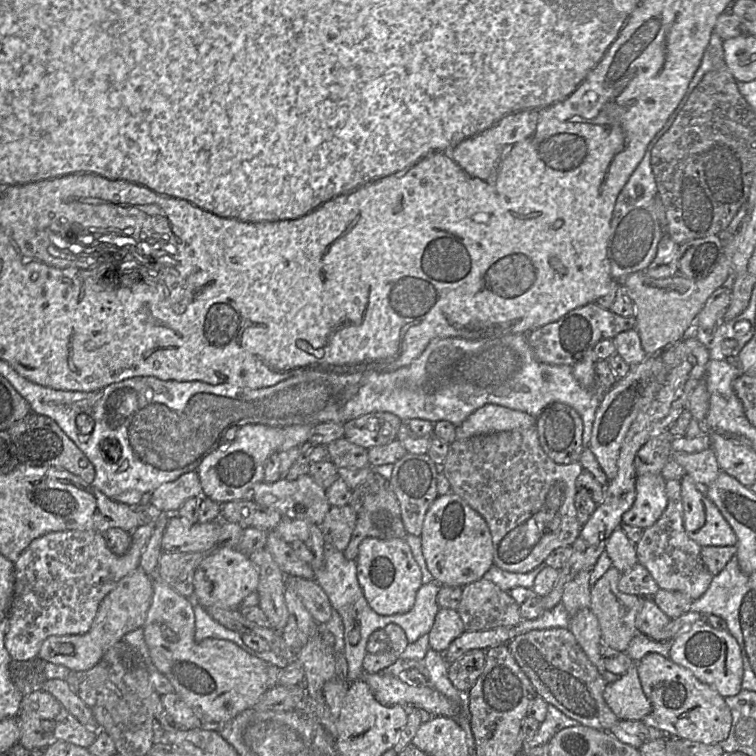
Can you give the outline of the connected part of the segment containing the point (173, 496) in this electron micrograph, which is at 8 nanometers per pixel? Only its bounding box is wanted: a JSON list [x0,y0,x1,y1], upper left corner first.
[146,472,203,514]

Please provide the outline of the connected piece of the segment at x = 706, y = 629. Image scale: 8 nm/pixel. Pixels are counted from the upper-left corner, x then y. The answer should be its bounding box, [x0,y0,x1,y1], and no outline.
[668,621,743,697]

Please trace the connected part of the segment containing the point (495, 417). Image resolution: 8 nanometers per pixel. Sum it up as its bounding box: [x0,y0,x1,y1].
[455,404,536,441]

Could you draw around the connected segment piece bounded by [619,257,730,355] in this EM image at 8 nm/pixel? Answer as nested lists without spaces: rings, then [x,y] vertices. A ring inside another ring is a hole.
[[[725,257],[725,260],[701,280],[692,280],[681,274],[655,279],[650,277],[646,271],[638,271],[619,281],[627,288],[630,298],[633,300],[635,329],[646,354],[657,354],[691,334],[695,328],[696,318],[706,301],[716,289],[727,286],[729,274],[730,265]]]

